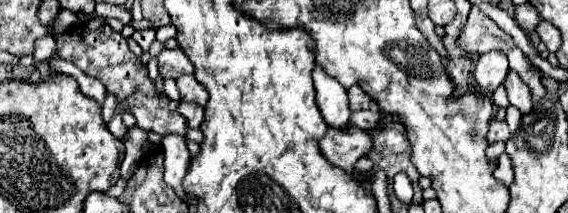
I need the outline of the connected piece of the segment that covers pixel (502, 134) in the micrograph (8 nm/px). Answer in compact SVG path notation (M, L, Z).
M491 121L489 135L487 135L487 139L489 139L491 143L495 143L495 141L507 141L509 137L511 137L511 131L509 127L507 127L507 123L505 123L505 121L503 121L503 123Z

